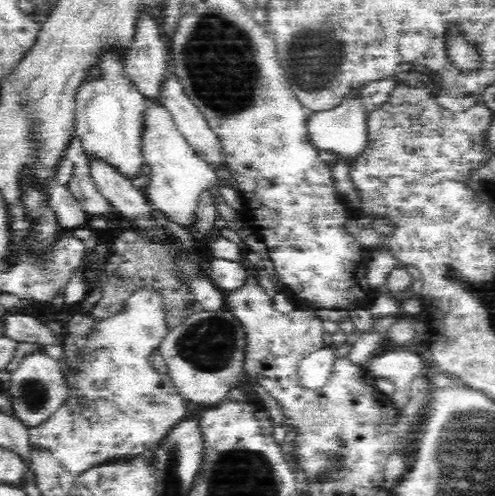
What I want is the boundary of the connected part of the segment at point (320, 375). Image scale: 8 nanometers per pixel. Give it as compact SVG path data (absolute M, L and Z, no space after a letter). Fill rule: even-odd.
M330 346L312 351L298 366L300 384L307 389L324 386L337 359L337 349Z

